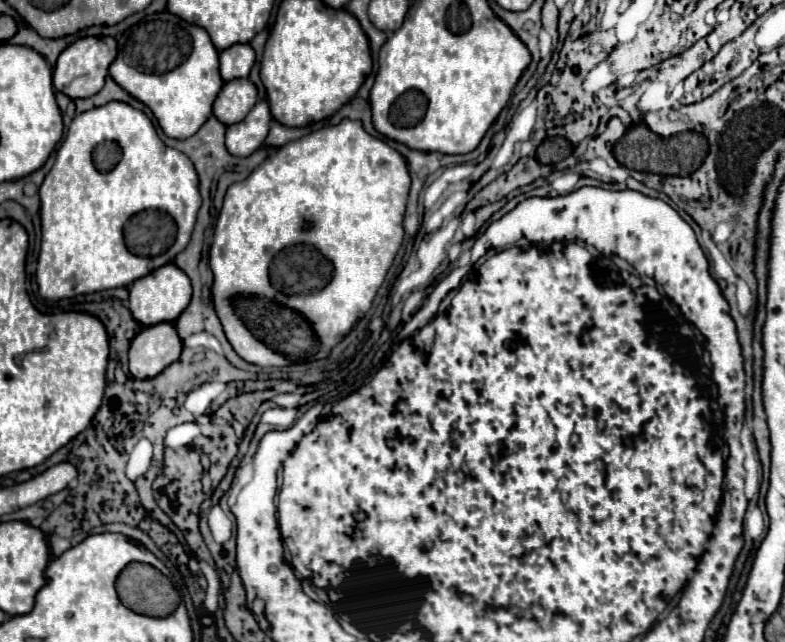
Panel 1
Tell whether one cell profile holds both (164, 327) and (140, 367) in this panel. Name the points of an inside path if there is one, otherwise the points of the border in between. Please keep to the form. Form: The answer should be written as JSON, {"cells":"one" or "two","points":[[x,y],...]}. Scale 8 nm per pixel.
{"cells":"one","points":[[149,346]]}

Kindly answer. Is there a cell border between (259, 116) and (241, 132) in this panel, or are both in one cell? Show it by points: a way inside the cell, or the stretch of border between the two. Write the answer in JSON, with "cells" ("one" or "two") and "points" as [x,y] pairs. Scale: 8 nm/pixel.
{"cells":"one","points":[[264,121]]}

